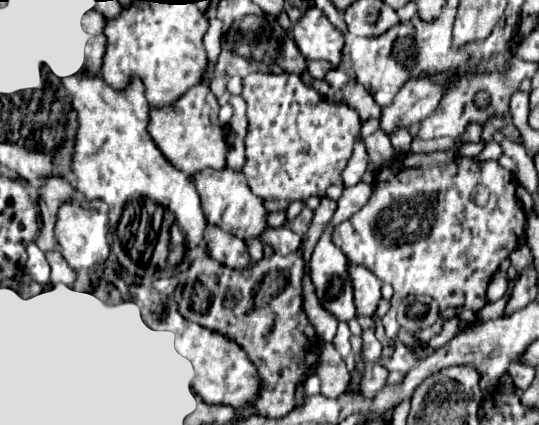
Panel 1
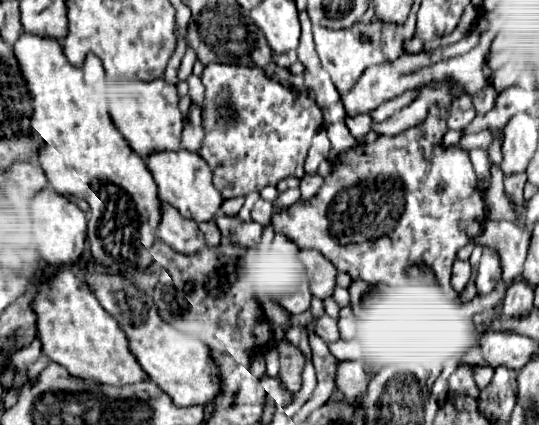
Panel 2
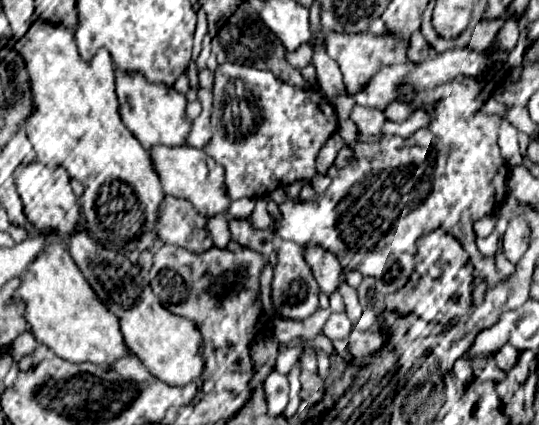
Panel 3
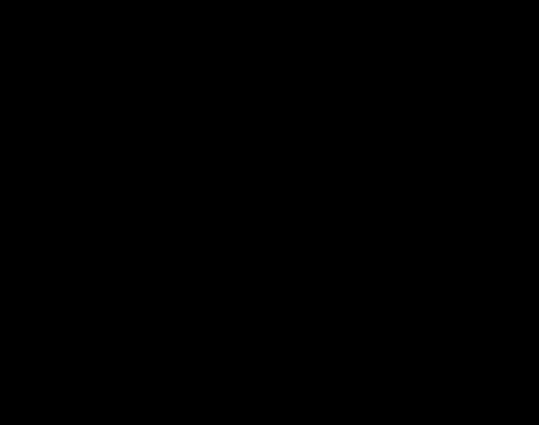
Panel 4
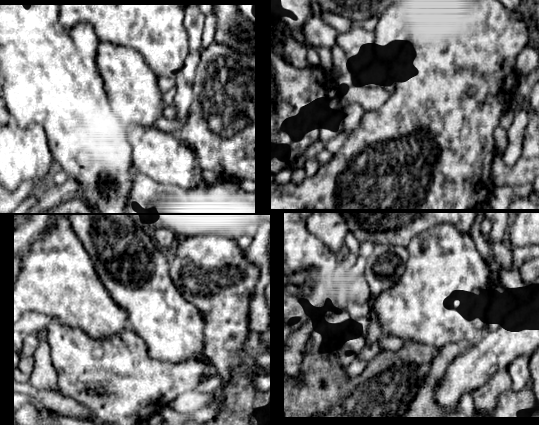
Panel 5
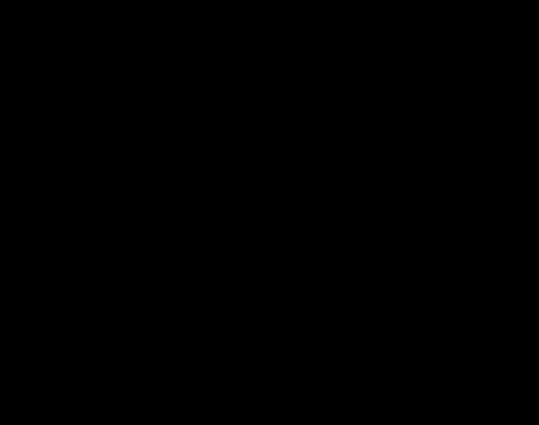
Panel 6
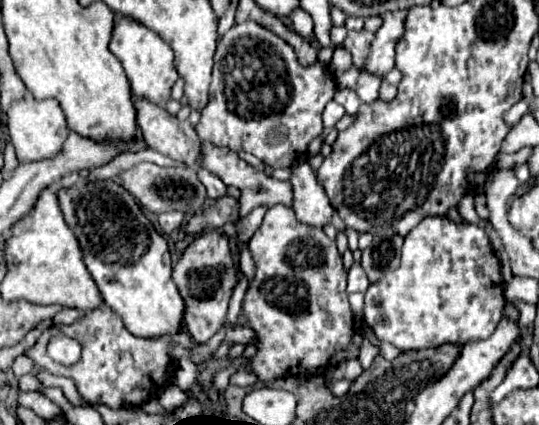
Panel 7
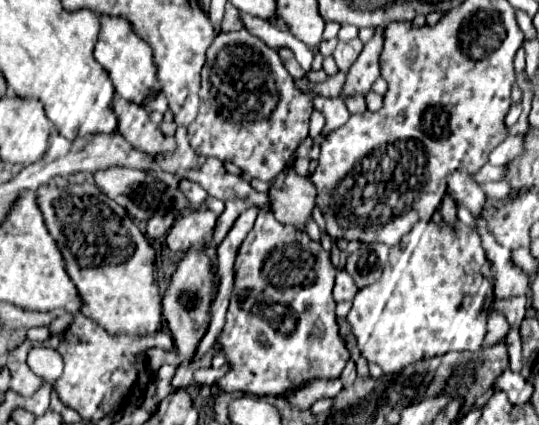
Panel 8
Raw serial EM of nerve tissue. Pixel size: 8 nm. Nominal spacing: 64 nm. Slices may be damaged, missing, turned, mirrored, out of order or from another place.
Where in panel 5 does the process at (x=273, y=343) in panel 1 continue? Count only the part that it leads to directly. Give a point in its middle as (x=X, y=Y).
(x=211, y=272)

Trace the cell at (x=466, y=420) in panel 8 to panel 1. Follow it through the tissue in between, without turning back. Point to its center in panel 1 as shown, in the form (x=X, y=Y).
(x=523, y=376)

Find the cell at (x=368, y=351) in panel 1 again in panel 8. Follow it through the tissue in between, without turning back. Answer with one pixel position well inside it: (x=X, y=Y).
(x=345, y=289)

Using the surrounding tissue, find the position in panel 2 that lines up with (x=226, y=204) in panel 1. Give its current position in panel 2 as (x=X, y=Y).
(x=188, y=190)

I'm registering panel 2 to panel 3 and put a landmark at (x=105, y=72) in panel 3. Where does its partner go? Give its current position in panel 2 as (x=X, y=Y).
(x=90, y=73)

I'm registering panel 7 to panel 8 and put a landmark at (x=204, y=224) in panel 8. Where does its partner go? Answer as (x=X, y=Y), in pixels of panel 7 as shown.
(x=217, y=215)

